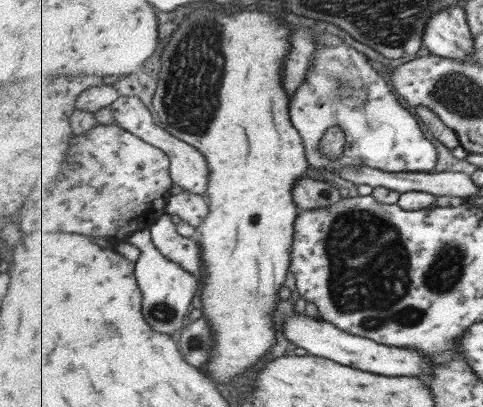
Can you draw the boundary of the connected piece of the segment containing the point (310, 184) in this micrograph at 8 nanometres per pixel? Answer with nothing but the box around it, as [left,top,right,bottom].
[294,176,343,211]

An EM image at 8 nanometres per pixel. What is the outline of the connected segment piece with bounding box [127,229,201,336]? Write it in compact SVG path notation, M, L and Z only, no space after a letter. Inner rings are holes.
M144 229L134 233L127 239L128 243L141 250L138 261L135 263L135 275L143 293L142 312L147 322L161 334L173 334L177 330L185 328L183 320L189 316L189 308L195 300L195 294L199 290L201 280L184 270L177 262L171 261L153 244L150 229Z

